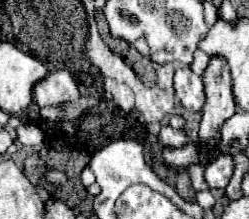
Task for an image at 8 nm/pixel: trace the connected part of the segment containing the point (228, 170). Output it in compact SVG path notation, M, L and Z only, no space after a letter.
M221 155L213 161L213 165L205 171L205 181L209 189L225 189L233 175L233 159L229 155Z

